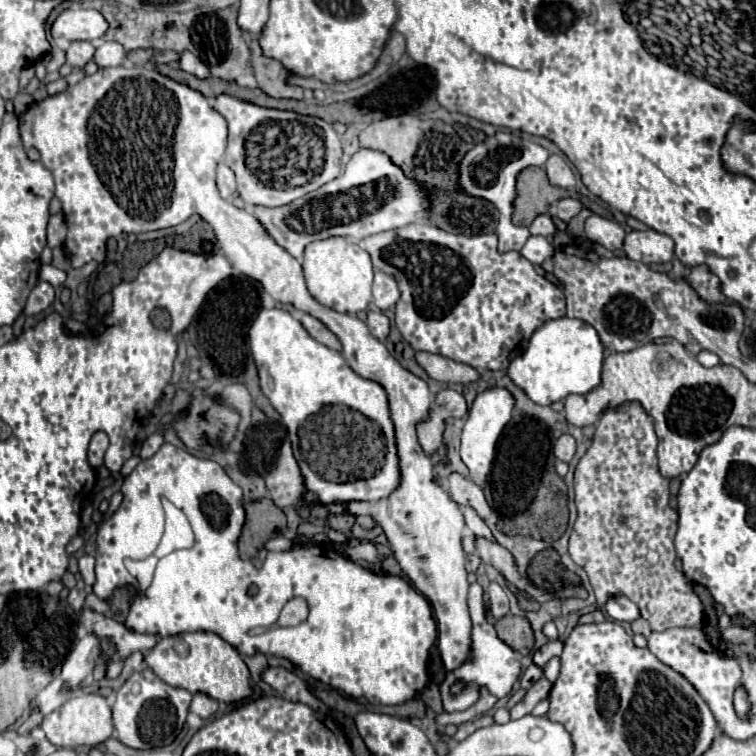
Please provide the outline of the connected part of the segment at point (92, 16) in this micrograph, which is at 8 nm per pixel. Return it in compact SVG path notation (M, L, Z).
M65 9L57 15L57 19L51 25L53 37L63 37L69 41L95 41L105 35L105 27L109 27L99 11L93 9Z

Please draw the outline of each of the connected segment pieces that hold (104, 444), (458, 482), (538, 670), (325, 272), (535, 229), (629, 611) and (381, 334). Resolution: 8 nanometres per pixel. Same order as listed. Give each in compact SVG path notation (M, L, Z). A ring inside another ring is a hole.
M97 431L91 437L91 443L89 443L89 463L91 463L91 467L103 465L103 455L105 455L107 447L109 447L109 437L103 431Z
M451 473L449 475L449 491L451 491L451 497L459 505L473 507L483 519L487 519L491 515L491 509L489 509L489 505L485 501L483 491L473 481L469 481L467 477L463 477L459 473Z
M531 663L527 669L525 669L525 673L521 675L521 679L519 679L519 683L521 683L521 687L523 689L529 689L535 681L539 681L543 677L543 667L539 667L539 665L535 665L535 663Z
M327 237L321 241L313 241L305 247L303 273L307 281L309 293L325 307L331 307L339 313L359 313L367 309L371 301L371 283L373 283L373 267L371 257L359 245L349 243L343 237Z
M545 213L545 215L537 215L537 217L535 217L535 221L529 225L529 231L531 231L531 235L549 237L549 235L553 235L553 233L557 231L557 227L555 227L555 223L553 223L553 217Z
M613 597L609 599L609 603L605 605L609 617L613 617L615 621L627 621L627 623L633 623L635 619L641 617L639 613L639 607L627 599L627 597Z
M381 311L367 313L367 327L379 341L385 341L385 337L389 335L389 319Z

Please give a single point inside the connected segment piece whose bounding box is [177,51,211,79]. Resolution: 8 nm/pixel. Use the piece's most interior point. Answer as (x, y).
(188, 62)

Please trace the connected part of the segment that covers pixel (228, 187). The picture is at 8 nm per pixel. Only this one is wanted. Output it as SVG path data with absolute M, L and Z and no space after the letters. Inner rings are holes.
M223 163L217 167L217 187L223 199L231 199L235 195L235 173Z

